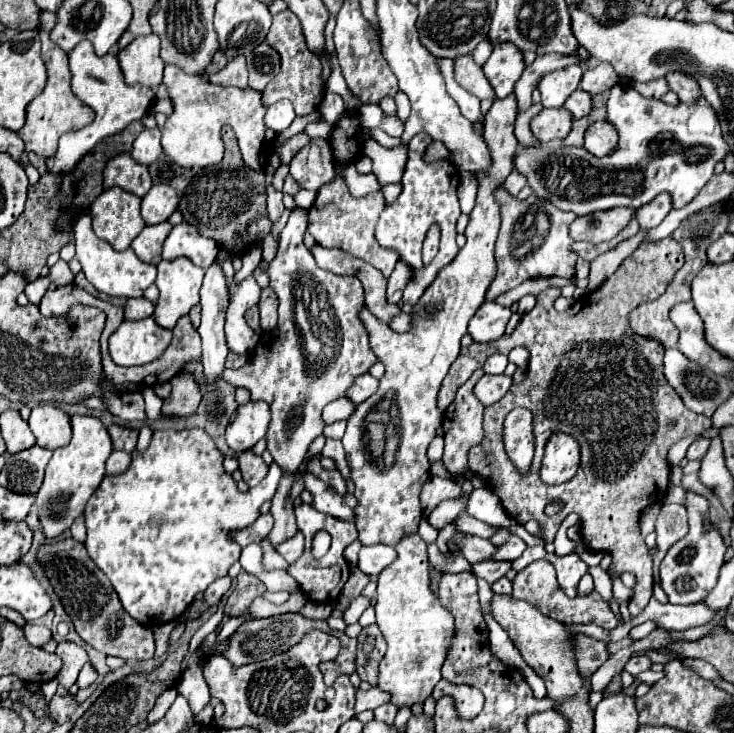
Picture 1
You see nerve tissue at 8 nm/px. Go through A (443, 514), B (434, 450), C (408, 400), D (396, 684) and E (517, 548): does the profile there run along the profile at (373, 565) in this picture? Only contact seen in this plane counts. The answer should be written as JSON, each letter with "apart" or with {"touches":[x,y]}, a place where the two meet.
{"A":"apart","B":"apart","C":{"touches":[379,543]},"D":{"touches":[389,563]},"E":"apart"}

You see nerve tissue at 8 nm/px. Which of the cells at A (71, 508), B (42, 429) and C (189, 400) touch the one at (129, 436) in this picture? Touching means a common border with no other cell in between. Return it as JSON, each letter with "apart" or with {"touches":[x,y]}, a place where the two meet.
{"A":{"touches":[110,438]},"B":"apart","C":"apart"}

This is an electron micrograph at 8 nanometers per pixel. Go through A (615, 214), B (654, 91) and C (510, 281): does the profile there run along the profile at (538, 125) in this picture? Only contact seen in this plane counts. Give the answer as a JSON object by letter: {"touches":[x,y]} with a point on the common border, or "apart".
{"A":"apart","B":"apart","C":"apart"}

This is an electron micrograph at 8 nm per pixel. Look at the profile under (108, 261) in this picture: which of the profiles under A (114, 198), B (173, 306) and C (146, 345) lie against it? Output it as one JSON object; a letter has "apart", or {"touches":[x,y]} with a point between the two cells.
{"A":{"touches":[104,239]},"B":{"touches":[156,274]},"C":"apart"}

